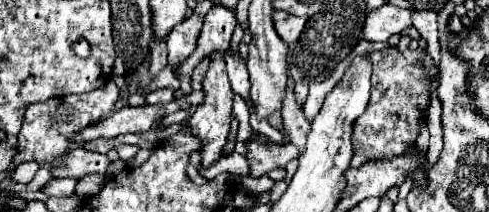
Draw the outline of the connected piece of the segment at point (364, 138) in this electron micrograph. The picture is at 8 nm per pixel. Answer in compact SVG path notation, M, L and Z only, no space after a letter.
M386 47L372 51L372 55L368 53L368 61L372 61L372 95L366 111L354 123L352 167L374 159L400 157L414 147L422 127L420 119L424 125L428 123L430 91L438 79L438 65L422 47L414 51L408 47L404 53L400 53L398 47Z

